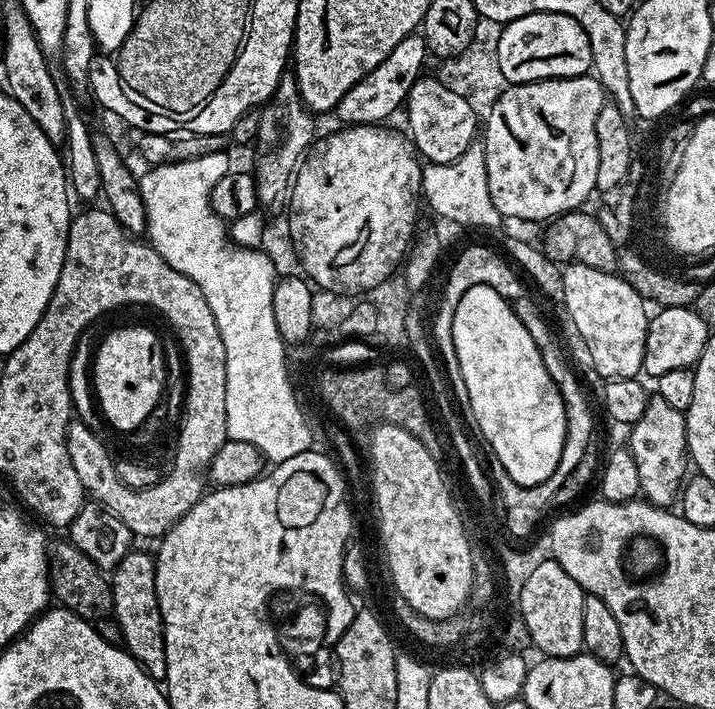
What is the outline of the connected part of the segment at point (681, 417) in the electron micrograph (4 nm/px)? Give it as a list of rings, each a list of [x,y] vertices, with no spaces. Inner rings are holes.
[[[659,398],[649,399],[646,412],[638,422],[631,425],[626,442],[626,448],[631,452],[634,462],[637,464],[638,482],[643,499],[648,503],[656,505],[658,508],[668,508],[677,503],[682,492],[682,485],[690,472],[690,457],[688,455],[688,425],[685,413],[674,410],[667,402],[662,402]]]

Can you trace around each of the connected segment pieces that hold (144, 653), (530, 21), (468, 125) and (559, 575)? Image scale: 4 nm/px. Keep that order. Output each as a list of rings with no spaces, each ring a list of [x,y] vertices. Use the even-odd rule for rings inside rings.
[[[133,550],[122,558],[110,576],[112,616],[122,626],[123,647],[157,682],[166,681],[166,638],[162,610],[156,593],[156,561],[153,553]]]
[[[544,12],[528,13],[525,17],[511,20],[509,24],[504,25],[502,38],[498,38],[498,66],[502,66],[502,74],[508,79],[509,85],[533,84],[535,80],[565,80],[571,76],[583,76],[592,68],[589,39],[587,38],[585,31],[582,30],[582,26],[580,26],[574,18],[567,16],[566,14]]]
[[[421,75],[408,92],[406,107],[410,118],[410,139],[417,153],[427,163],[448,164],[477,139],[478,117],[466,98],[454,94],[454,90],[447,88],[443,80],[432,76]]]
[[[546,559],[539,563],[522,586],[518,599],[518,615],[525,620],[530,632],[535,651],[540,651],[545,657],[578,656],[584,652],[582,638],[582,610],[586,593],[566,570],[554,559]]]

